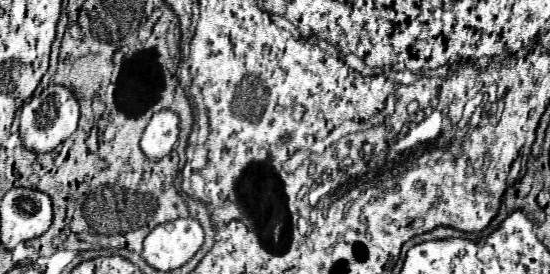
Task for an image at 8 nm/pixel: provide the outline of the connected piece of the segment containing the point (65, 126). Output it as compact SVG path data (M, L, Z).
M50 84L42 90L40 96L34 96L30 102L22 106L20 112L20 138L24 146L32 152L50 152L60 142L64 142L78 126L80 104L70 88L60 84Z

